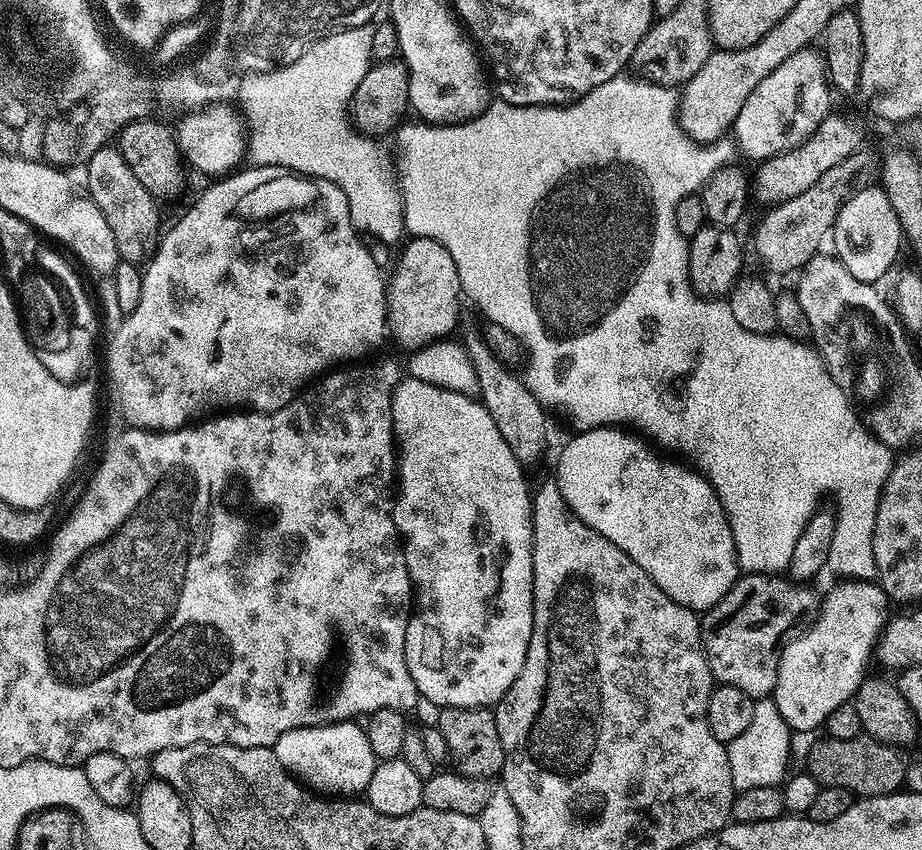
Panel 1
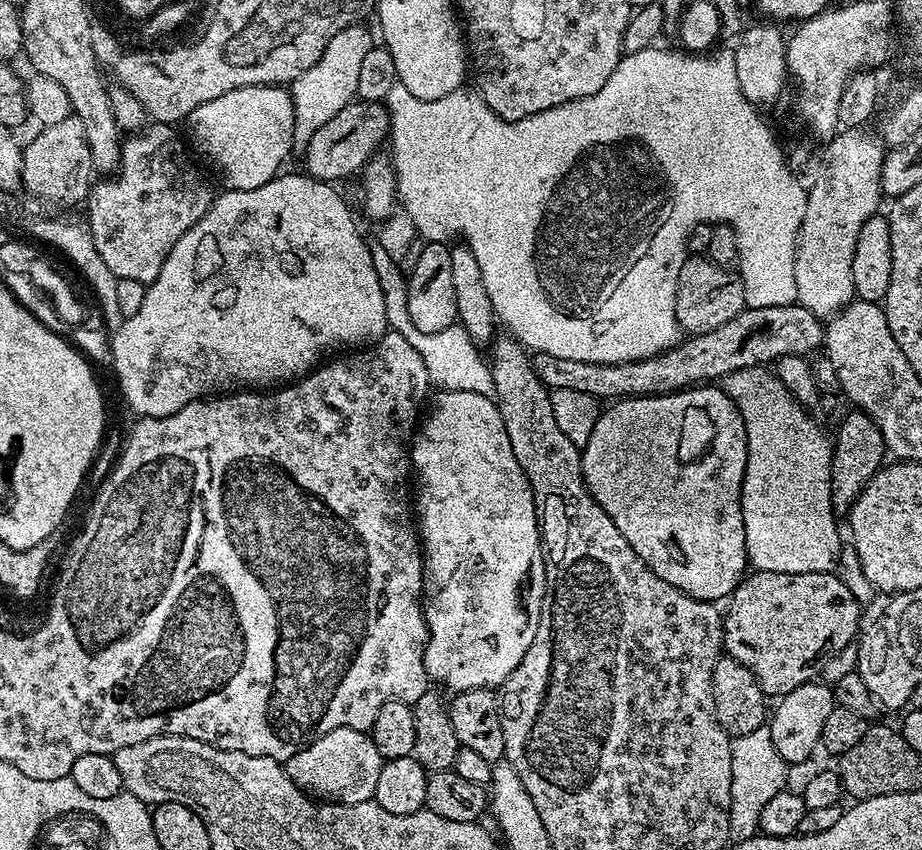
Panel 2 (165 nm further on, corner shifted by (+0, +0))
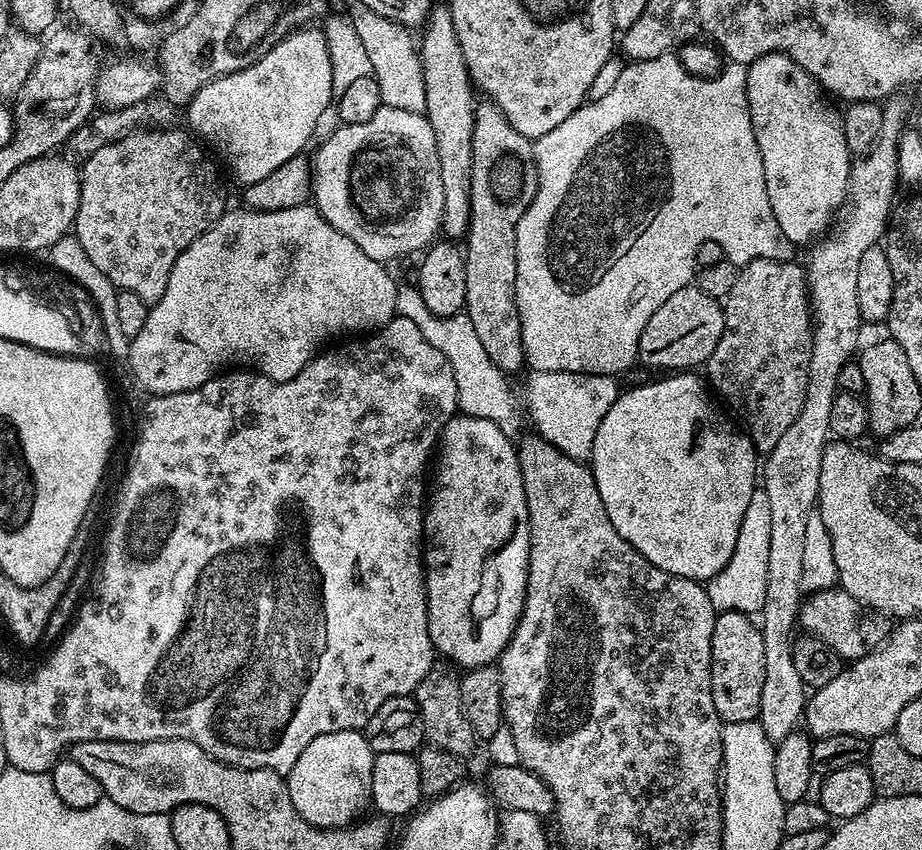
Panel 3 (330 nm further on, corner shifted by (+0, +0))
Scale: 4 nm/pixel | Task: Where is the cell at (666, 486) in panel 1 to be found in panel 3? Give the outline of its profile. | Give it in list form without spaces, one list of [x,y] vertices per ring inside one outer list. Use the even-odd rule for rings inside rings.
[[[668,374],[665,380],[656,380],[653,384],[640,384],[637,388],[621,391],[620,397],[606,410],[606,418],[602,418],[602,426],[598,426],[598,434],[594,438],[594,450],[590,457],[590,467],[598,494],[602,494],[602,506],[606,506],[606,514],[610,514],[610,522],[614,522],[614,530],[642,554],[642,558],[649,560],[654,566],[666,570],[671,576],[681,576],[707,582],[730,562],[735,552],[735,542],[738,541],[739,527],[742,526],[742,516],[749,505],[750,496],[758,487],[758,453],[752,445],[752,438],[747,431],[735,428],[722,413],[716,409],[714,401],[708,397],[709,389],[696,377],[696,374]]]

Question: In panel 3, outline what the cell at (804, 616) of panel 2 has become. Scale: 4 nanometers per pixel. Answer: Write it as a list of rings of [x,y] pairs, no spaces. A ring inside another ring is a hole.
[[[839,586],[811,593],[800,605],[798,624],[805,633],[819,636],[845,662],[860,660],[879,648],[890,631],[889,621],[881,613],[875,608],[865,608],[858,598]]]

